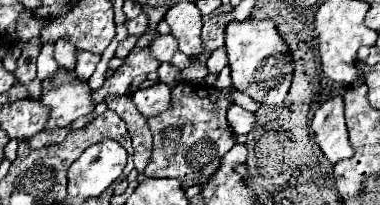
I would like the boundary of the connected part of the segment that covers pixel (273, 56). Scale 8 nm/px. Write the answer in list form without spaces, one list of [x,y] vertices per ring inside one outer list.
[[[244,20],[232,22],[226,26],[226,48],[228,48],[228,64],[232,68],[232,86],[238,92],[252,96],[260,104],[282,104],[294,74],[294,58],[290,56],[288,44],[282,40],[276,22],[264,20]]]

